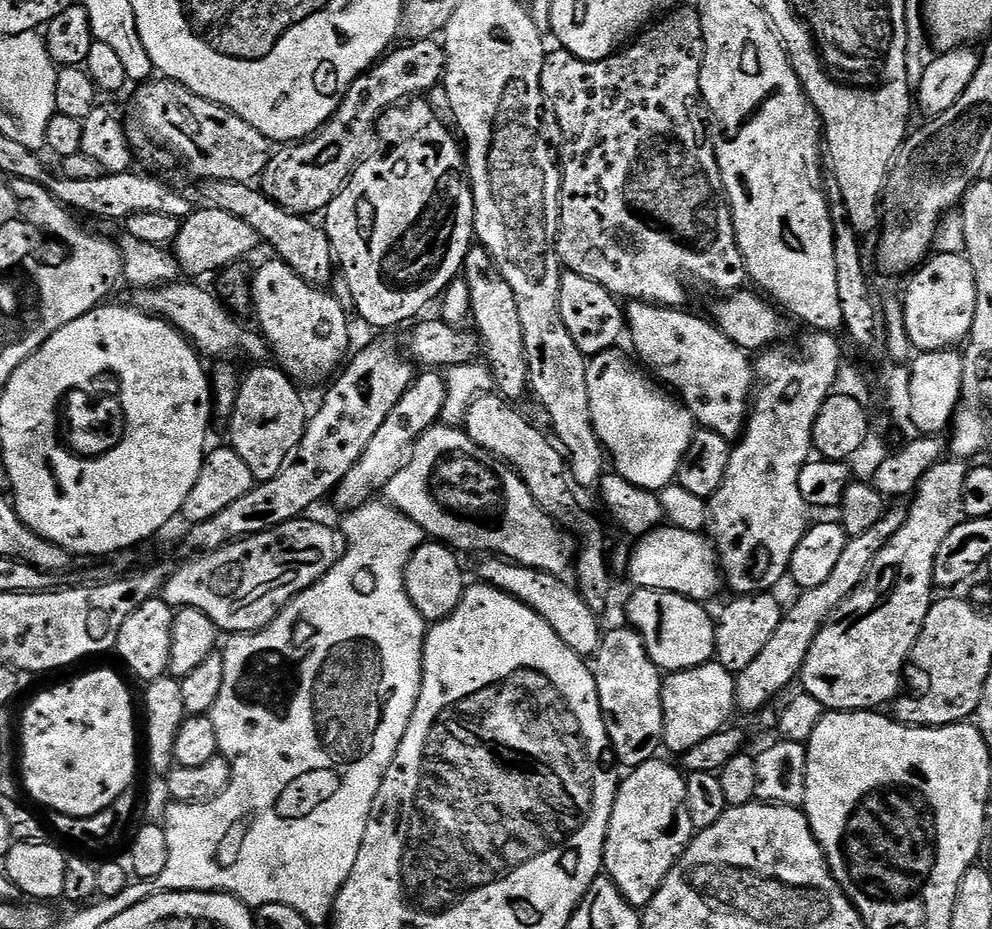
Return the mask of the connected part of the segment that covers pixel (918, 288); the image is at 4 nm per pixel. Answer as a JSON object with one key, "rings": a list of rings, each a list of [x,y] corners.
{"rings":[[[937,251],[935,255],[925,260],[919,268],[911,273],[910,279],[912,281],[909,282],[904,296],[902,295],[902,303],[906,334],[913,349],[917,353],[937,352],[947,348],[955,349],[957,346],[963,345],[970,334],[970,326],[974,326],[974,302],[976,301],[974,269],[970,266],[968,257],[958,253]]]}

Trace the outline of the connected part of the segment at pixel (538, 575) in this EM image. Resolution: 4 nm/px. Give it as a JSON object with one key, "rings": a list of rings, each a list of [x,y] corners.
{"rings":[[[503,558],[485,560],[488,561],[481,566],[479,576],[483,583],[491,584],[493,588],[502,590],[533,608],[552,627],[554,634],[558,634],[558,638],[562,638],[562,642],[570,646],[570,650],[585,658],[595,657],[602,639],[601,617],[583,601],[571,583],[563,584],[565,581],[559,576],[513,564],[512,561]]]}

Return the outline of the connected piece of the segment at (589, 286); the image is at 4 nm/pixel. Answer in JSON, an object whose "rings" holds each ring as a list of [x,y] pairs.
{"rings":[[[565,271],[560,277],[560,293],[558,294],[558,310],[562,314],[562,322],[566,322],[566,330],[570,330],[570,338],[574,338],[574,346],[582,350],[586,358],[602,354],[606,350],[617,347],[626,336],[626,312],[621,301],[590,278],[582,278],[582,274]]]}

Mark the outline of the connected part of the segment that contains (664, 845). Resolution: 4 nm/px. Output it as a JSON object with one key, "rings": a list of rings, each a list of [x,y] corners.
{"rings":[[[660,759],[647,760],[621,779],[604,843],[603,871],[637,910],[651,902],[694,835],[686,810],[685,773]]]}

